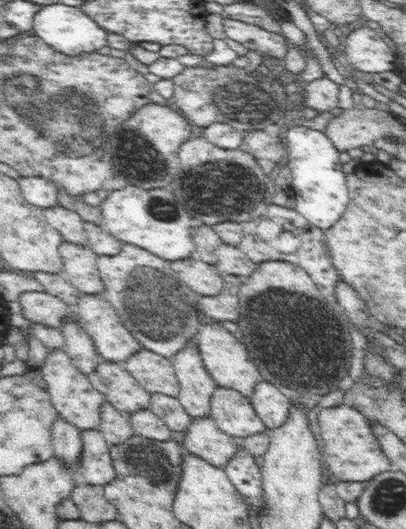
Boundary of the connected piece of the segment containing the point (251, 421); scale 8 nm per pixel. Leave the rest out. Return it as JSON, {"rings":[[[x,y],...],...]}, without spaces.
{"rings":[[[216,385],[211,396],[210,416],[219,428],[239,439],[269,430],[257,416],[250,400],[239,391]]]}

